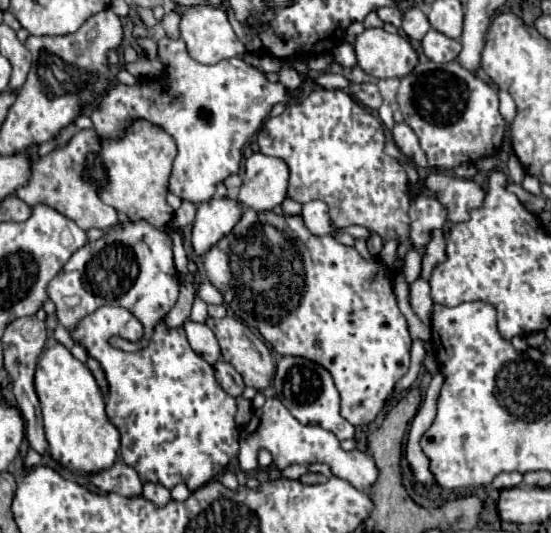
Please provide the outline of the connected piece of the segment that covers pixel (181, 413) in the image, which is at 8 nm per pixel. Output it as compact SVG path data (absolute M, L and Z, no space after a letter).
M97 313L87 315L71 335L77 343L87 347L89 355L101 363L107 375L109 381L107 415L121 433L121 459L139 473L143 483L153 481L171 489L183 481L191 491L195 491L197 487L209 483L213 477L223 473L227 469L227 463L231 463L237 457L239 429L233 419L237 411L235 399L219 387L219 383L215 381L213 367L205 363L205 359L201 359L189 347L181 327L171 329L165 325L165 321L159 321L149 347L137 353L113 349L107 341L109 331L105 327L105 319L97 317Z

